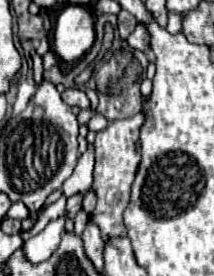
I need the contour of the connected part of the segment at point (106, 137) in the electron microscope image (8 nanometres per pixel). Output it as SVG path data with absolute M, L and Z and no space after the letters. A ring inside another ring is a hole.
M138 112L132 118L126 120L116 120L108 124L106 130L96 134L94 150L96 150L96 166L94 166L94 182L92 188L96 190L98 204L92 212L94 222L100 228L100 234L104 238L108 236L124 236L124 222L122 222L122 212L128 206L130 200L130 186L134 182L138 164L140 164L140 128L144 124L144 114Z

